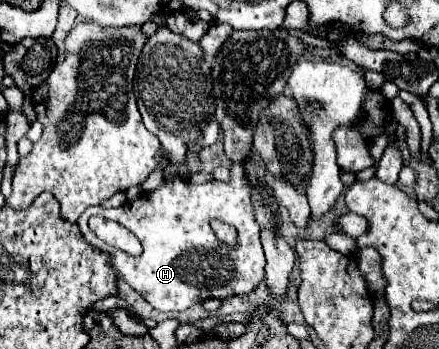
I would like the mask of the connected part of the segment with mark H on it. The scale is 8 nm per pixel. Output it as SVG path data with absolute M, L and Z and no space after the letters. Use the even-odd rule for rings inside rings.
M232 163L228 181L208 181L194 185L188 177L164 179L164 183L144 193L138 201L128 201L118 209L104 209L100 205L88 207L78 219L78 227L88 243L106 251L114 259L114 269L158 311L186 311L188 307L206 299L226 299L232 295L250 293L264 279L264 251L260 243L260 225L254 217L252 191L240 171L238 163ZM92 215L118 221L132 231L144 251L140 257L132 257L120 249L114 249L94 237L88 227ZM218 219L236 227L238 247L230 249L216 239L210 221Z

